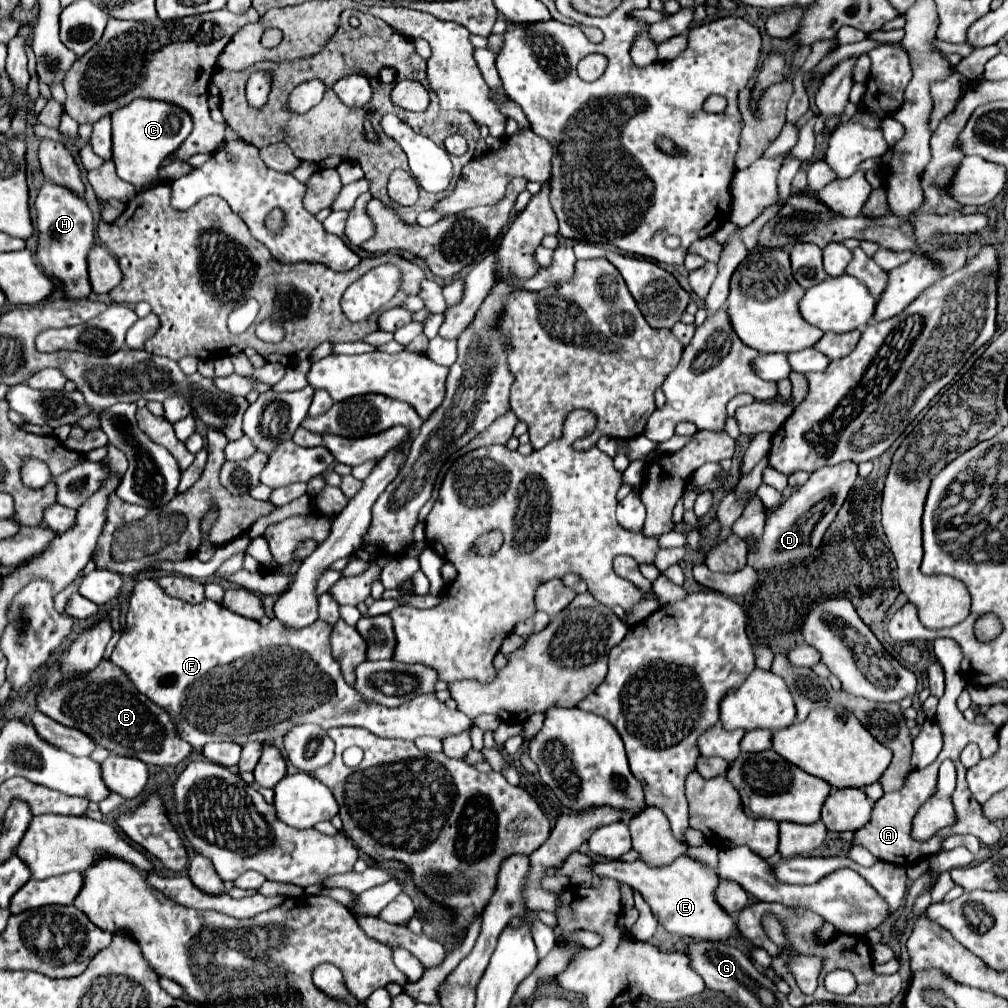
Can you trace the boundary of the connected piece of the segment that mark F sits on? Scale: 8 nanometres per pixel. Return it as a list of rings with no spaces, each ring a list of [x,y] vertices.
[[[141,580],[133,588],[127,628],[117,642],[111,660],[129,674],[137,690],[169,712],[179,736],[193,748],[203,748],[209,742],[235,742],[241,746],[247,742],[273,742],[283,738],[293,726],[307,722],[319,724],[321,728],[361,726],[375,736],[401,740],[417,740],[421,736],[445,740],[473,728],[475,722],[471,718],[459,710],[449,710],[435,698],[435,694],[417,696],[397,708],[387,708],[361,696],[341,676],[339,662],[331,654],[331,630],[333,626],[323,620],[299,630],[285,628],[277,618],[271,618],[267,626],[261,626],[257,620],[229,612],[213,600],[189,604],[163,594],[155,580]]]

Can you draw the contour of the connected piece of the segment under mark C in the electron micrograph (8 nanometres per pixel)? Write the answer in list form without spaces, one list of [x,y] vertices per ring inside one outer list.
[[[137,98],[125,108],[119,108],[111,116],[113,120],[113,162],[121,180],[127,180],[135,186],[137,192],[147,190],[161,182],[159,164],[179,148],[179,144],[191,134],[191,118],[183,108],[159,102]]]

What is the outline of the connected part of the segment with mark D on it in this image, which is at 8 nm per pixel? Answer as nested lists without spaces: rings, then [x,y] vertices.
[[[841,462],[835,466],[825,466],[821,470],[815,470],[801,488],[793,490],[781,506],[777,506],[767,514],[761,536],[745,538],[749,548],[747,566],[751,566],[755,572],[763,572],[777,566],[803,562],[815,556],[829,524],[835,520],[839,508],[843,506],[855,478],[857,478],[855,462]]]

